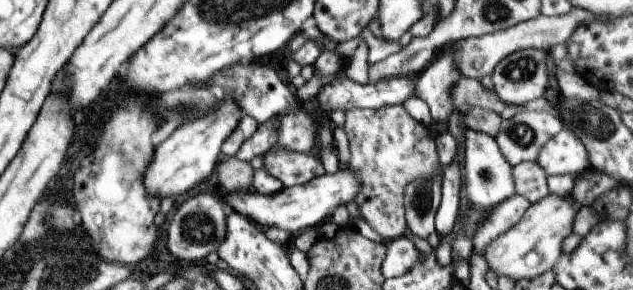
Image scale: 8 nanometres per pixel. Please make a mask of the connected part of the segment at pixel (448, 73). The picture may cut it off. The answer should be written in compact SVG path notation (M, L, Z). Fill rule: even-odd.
M451 52L436 55L426 69L422 70L415 82L415 97L422 99L429 107L432 119L446 121L455 109L450 101L450 88L461 75L455 68Z

